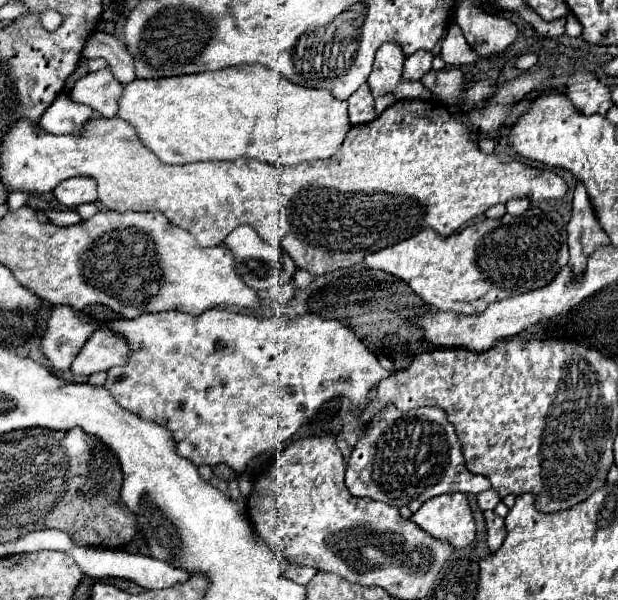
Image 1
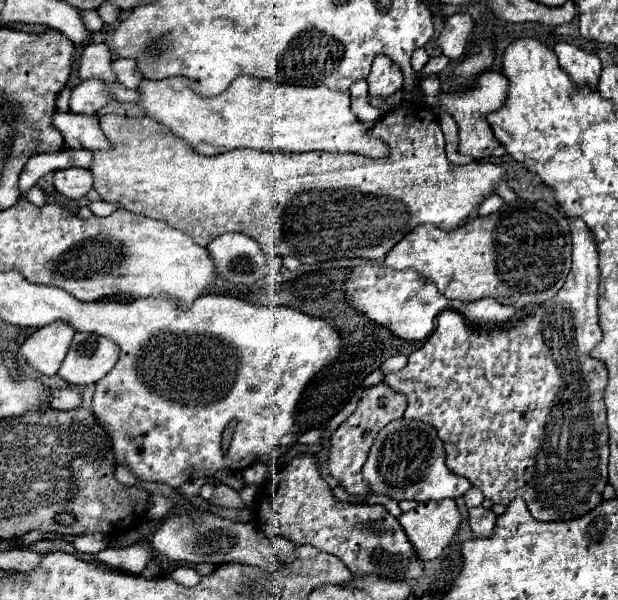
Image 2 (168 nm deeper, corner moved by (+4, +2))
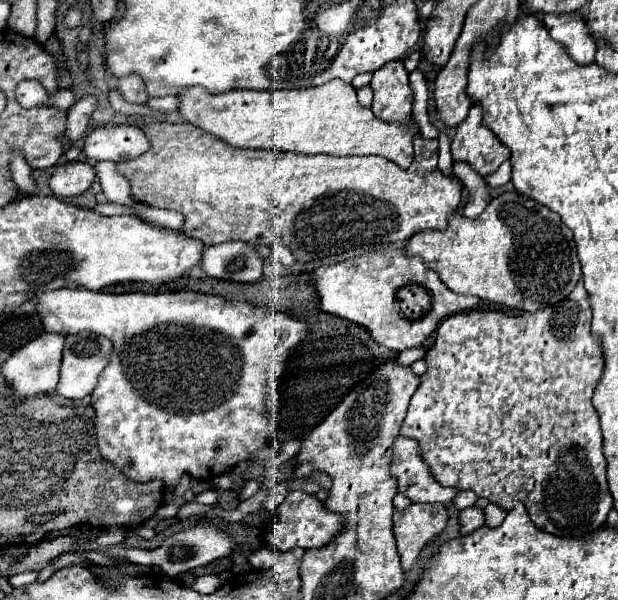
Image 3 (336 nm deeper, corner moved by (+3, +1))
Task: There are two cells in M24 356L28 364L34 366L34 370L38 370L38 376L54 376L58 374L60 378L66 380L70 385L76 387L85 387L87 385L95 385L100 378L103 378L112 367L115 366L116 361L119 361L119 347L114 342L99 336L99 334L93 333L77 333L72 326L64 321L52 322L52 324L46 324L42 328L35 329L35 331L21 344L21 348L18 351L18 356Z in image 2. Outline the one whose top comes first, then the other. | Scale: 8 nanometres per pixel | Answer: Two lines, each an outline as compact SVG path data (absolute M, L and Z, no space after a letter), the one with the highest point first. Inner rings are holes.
M64 321L52 322L52 324L46 324L42 328L35 329L35 331L21 344L21 348L18 351L18 356L22 354L26 358L28 364L34 366L34 370L38 370L38 376L54 376L58 373L62 361L66 358L68 350L71 346L71 342L77 334L76 330L69 326Z
M77 333L57 374L70 385L83 388L95 385L116 361L119 347L114 342L99 334Z

